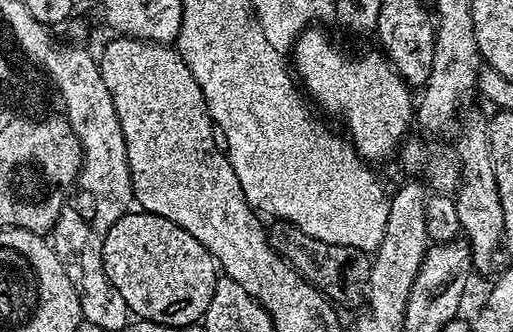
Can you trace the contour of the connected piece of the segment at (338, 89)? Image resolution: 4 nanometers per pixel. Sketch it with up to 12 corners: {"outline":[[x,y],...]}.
{"outline":[[306,28],[296,79],[345,119],[362,160],[398,151],[415,116],[380,51]]}

